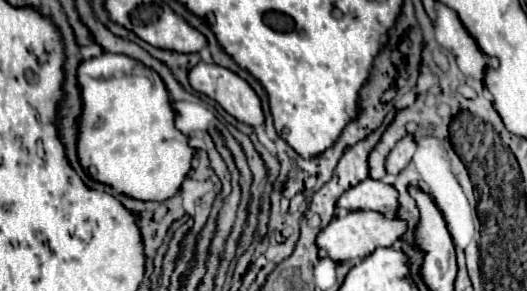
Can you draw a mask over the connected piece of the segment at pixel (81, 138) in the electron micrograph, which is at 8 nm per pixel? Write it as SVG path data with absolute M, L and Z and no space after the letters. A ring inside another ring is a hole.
M102 52L96 58L80 62L76 80L82 98L76 144L80 166L96 182L106 184L112 190L136 200L164 202L176 196L182 180L186 178L186 172L192 168L194 150L188 146L188 138L174 126L174 110L168 102L168 90L160 76L130 56Z

